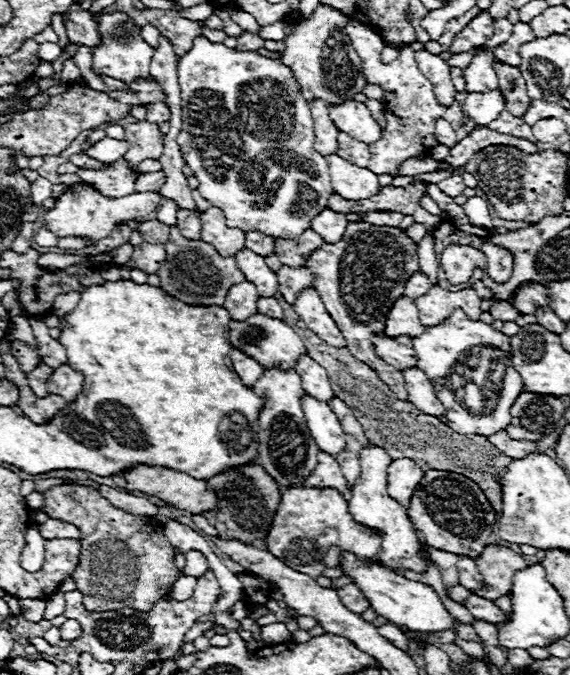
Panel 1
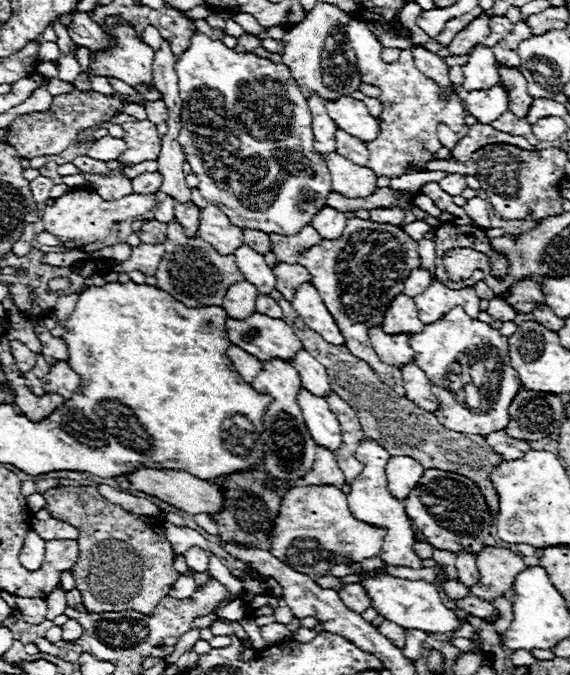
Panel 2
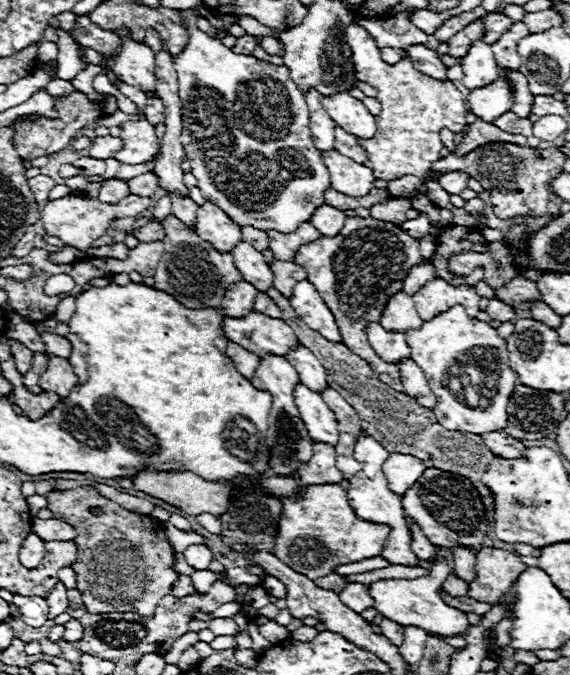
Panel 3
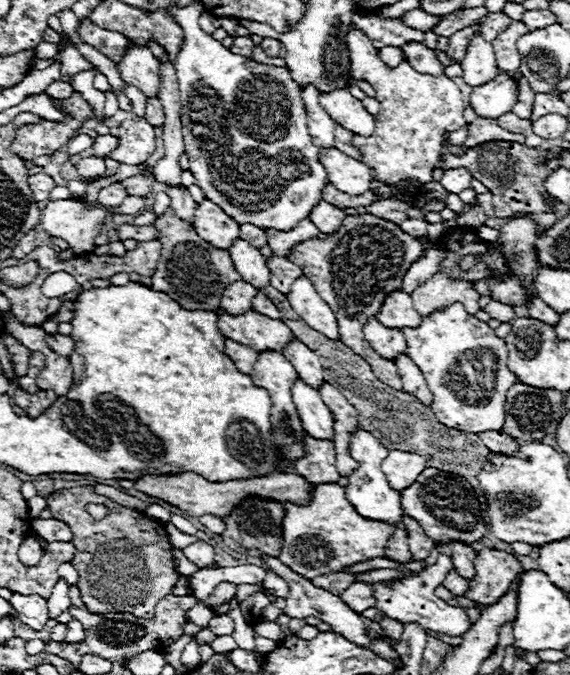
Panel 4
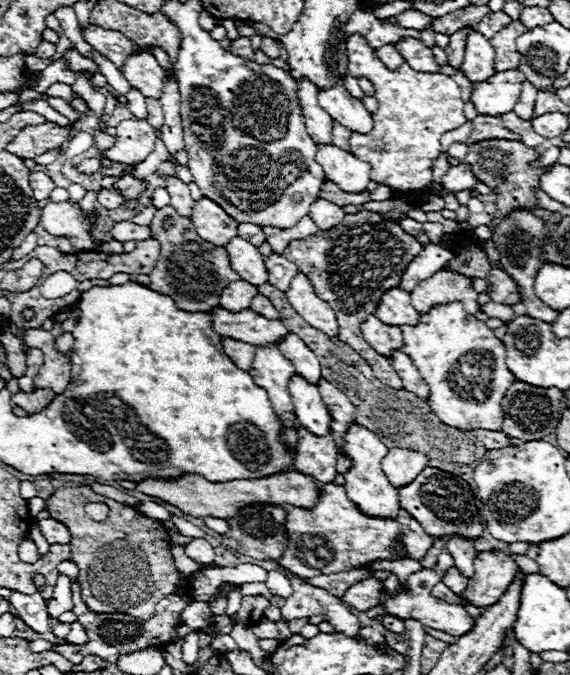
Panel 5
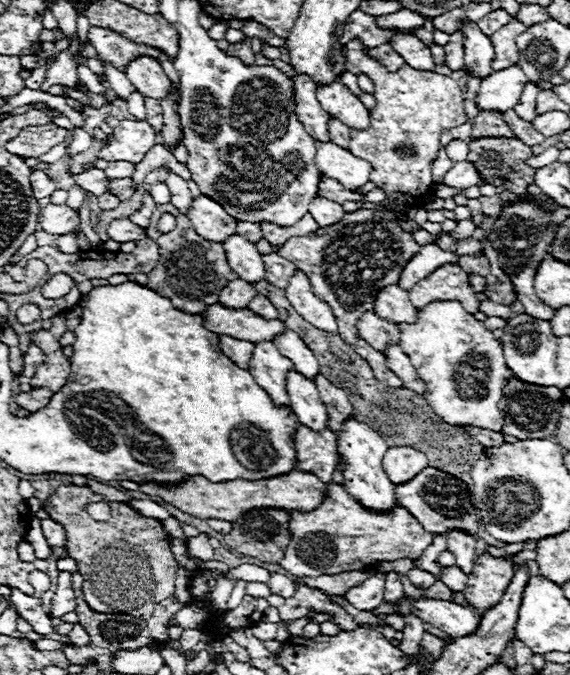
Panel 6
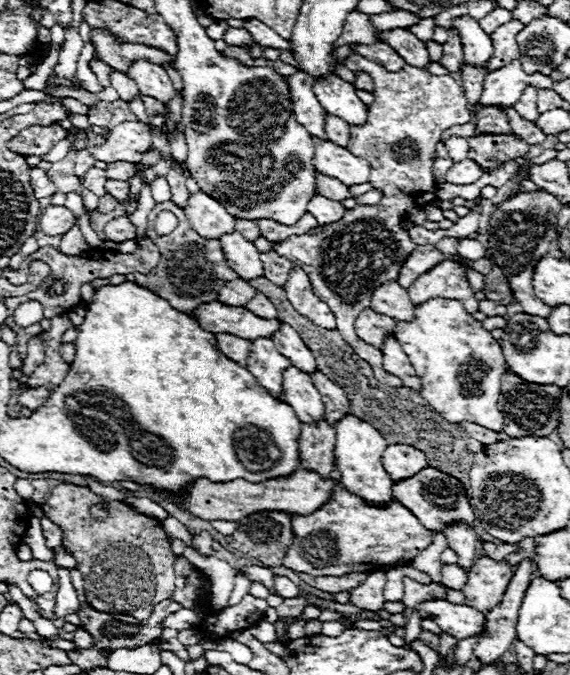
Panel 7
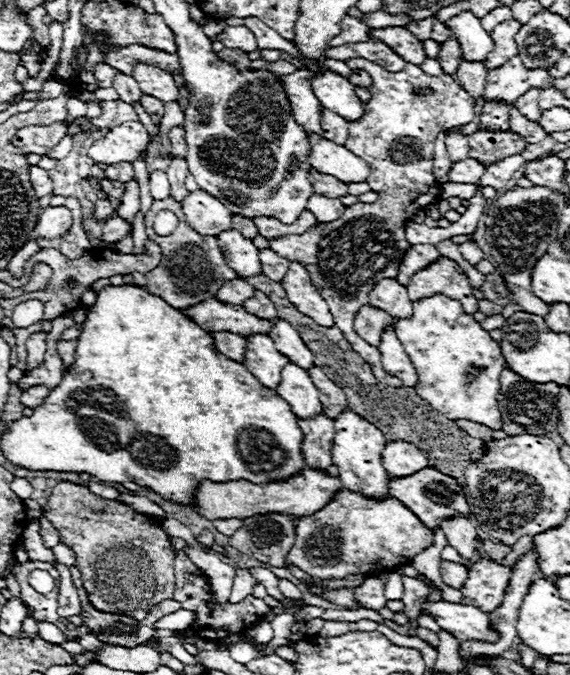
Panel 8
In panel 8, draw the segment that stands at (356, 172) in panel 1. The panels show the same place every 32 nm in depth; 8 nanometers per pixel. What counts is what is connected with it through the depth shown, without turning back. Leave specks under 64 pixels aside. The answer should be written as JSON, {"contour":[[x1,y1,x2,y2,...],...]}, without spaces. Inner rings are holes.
{"contour":[[306,132,310,142,308,162,322,174,330,174,340,182,364,182,368,178,370,166,360,156,350,152,346,146,340,146,332,140,326,140,314,132]]}

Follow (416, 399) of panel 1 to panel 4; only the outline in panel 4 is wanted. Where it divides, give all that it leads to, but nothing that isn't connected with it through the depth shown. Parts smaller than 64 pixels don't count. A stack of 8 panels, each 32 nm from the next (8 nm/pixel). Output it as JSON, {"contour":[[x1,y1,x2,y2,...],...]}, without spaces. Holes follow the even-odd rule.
{"contour":[[400,354,396,360,394,360,396,368,398,368,398,374,404,382,404,390,414,394,420,402,426,402,428,406,432,404,432,396,430,396,430,390,428,390,428,384,426,380,422,378,422,372,414,366,414,362,406,356,406,354]]}

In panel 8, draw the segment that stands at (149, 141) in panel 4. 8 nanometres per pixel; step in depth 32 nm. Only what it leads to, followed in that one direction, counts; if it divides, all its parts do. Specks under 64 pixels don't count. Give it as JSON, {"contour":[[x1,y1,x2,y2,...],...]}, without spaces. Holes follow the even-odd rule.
{"contour":[[130,120,120,126,114,126,104,134,102,140,96,140,88,148,88,156,94,162,102,164,118,164,132,162,148,144,148,132,142,122]]}

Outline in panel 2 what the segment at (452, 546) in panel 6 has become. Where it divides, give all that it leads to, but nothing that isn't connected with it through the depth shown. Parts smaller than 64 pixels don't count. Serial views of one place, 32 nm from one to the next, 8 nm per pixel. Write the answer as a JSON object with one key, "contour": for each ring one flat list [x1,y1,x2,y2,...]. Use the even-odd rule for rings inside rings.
{"contour":[[458,552,456,556,456,572,462,582,470,588,474,582,478,582,478,570,476,570,476,558,466,552]]}

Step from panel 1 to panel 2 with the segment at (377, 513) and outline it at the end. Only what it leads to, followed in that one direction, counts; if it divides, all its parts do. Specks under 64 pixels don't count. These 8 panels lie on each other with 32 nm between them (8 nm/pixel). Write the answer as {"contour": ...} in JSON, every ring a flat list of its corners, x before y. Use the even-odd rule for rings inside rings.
{"contour":[[366,438,360,442,356,448,356,458,362,462,362,472,354,478,350,484,350,494,348,494,348,506,354,512,354,516,362,522,370,522,372,526,382,526,388,528,388,534,382,544,382,554,378,554,388,566,408,566,408,568,422,568,422,560,414,554,414,530,412,522,404,512,402,502,388,492,388,482,386,482,386,460,390,458,388,452,378,446,372,438]]}

